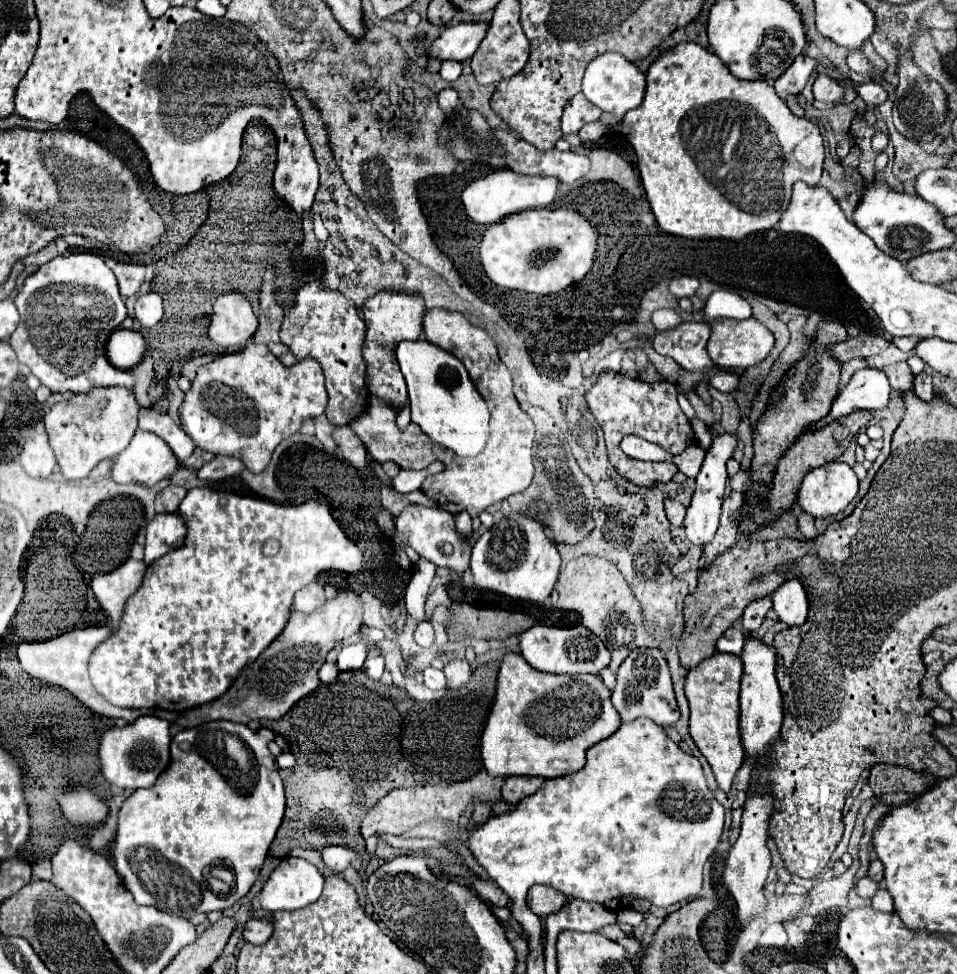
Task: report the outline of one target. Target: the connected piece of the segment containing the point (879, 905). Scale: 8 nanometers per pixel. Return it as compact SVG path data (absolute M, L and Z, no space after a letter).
M880 888L874 896L872 896L872 904L870 904L874 910L880 910L880 912L892 912L892 898L890 894Z

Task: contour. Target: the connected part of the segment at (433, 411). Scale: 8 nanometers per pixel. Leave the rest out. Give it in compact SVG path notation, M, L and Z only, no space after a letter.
M404 340L396 346L396 358L408 384L412 422L434 442L462 456L476 456L488 440L488 408L468 378L468 372L454 354L444 352L428 340Z

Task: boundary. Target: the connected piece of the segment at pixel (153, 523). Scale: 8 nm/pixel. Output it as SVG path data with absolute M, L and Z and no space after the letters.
M178 512L156 514L145 526L144 562L152 564L160 556L184 544L186 522Z

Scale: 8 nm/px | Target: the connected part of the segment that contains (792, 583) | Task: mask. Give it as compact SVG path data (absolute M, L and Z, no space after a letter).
M788 580L784 582L774 594L774 612L778 618L788 624L788 626L802 626L806 622L808 614L808 598L798 580Z

